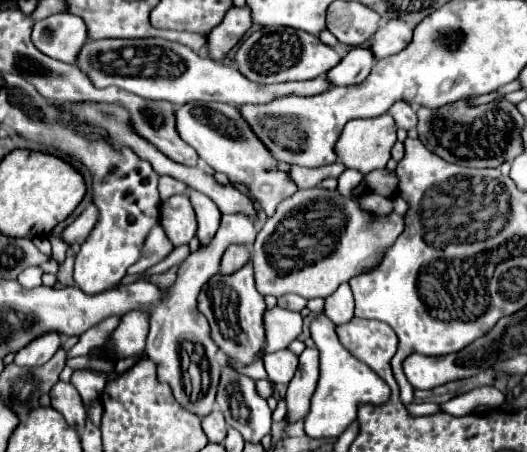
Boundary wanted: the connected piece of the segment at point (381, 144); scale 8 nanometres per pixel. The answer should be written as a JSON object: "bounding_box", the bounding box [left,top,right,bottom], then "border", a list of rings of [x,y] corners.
{"bounding_box":[336,113,396,175],"border":[[[388,113],[374,119],[352,119],[344,125],[342,135],[336,143],[336,157],[342,165],[346,165],[346,169],[356,169],[362,175],[368,175],[376,169],[386,167],[394,143],[396,143],[396,125]]]}

